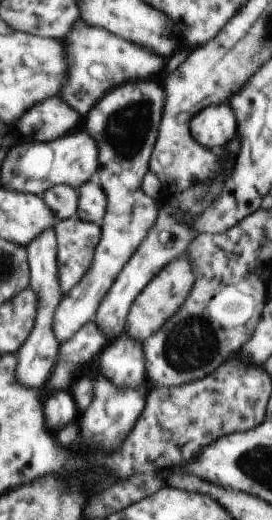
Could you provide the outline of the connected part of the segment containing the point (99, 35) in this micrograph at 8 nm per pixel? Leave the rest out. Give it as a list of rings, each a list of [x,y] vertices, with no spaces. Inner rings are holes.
[[[81,16],[73,24],[72,30],[63,36],[62,46],[65,46],[67,54],[67,80],[61,86],[61,98],[77,110],[81,116],[89,112],[89,108],[95,106],[95,102],[111,88],[125,80],[135,78],[147,78],[163,68],[163,58],[157,58],[149,54],[145,48],[133,46],[125,42],[123,38],[113,36],[103,28],[95,28],[85,23]]]

